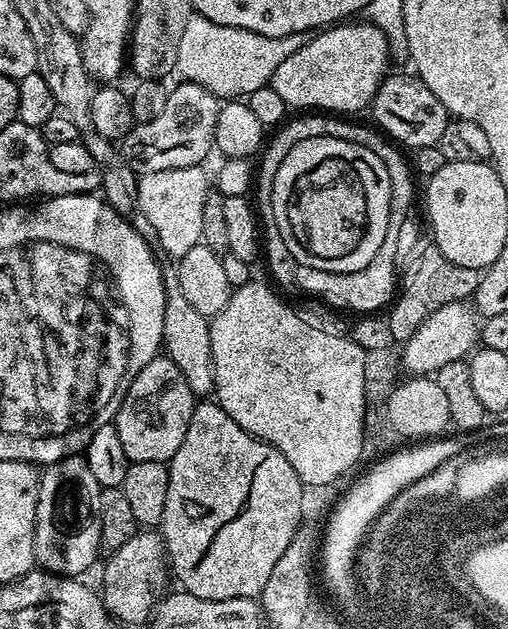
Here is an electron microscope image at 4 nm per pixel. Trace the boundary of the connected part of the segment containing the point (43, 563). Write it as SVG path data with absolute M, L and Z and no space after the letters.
M81 456L63 457L41 474L36 503L36 531L34 532L34 560L48 573L77 578L97 559L102 549L100 539L100 495L103 488L96 483L96 475L88 471Z

